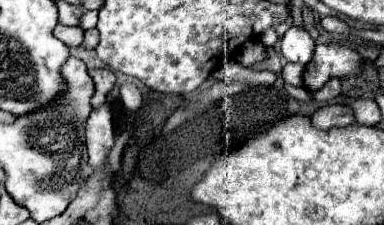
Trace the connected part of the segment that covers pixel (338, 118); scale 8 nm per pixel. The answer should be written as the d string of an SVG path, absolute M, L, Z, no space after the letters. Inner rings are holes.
M337 102L319 108L309 118L311 118L311 124L319 130L329 130L329 128L335 128L335 126L349 126L349 124L355 122L353 112L347 106L337 104Z

